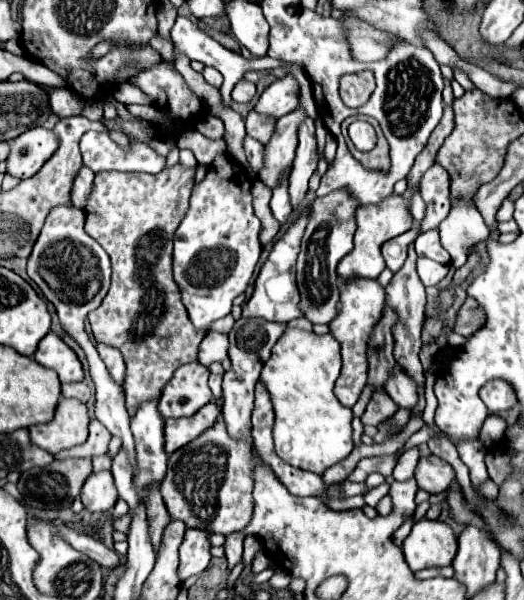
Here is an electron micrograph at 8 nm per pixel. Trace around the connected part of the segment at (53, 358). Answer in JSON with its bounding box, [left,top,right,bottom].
[35,331,85,383]

